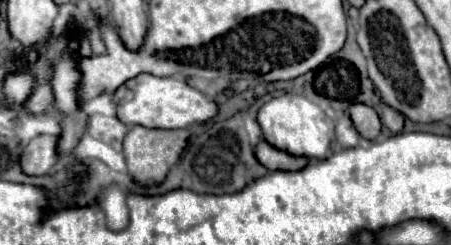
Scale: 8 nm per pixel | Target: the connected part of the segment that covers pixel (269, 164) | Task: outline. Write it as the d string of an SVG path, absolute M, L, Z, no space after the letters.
M265 140L259 142L259 146L255 148L255 156L257 160L267 168L267 170L301 170L309 164L309 158L299 158L299 156L291 156L287 152L281 152L273 146L269 146Z

